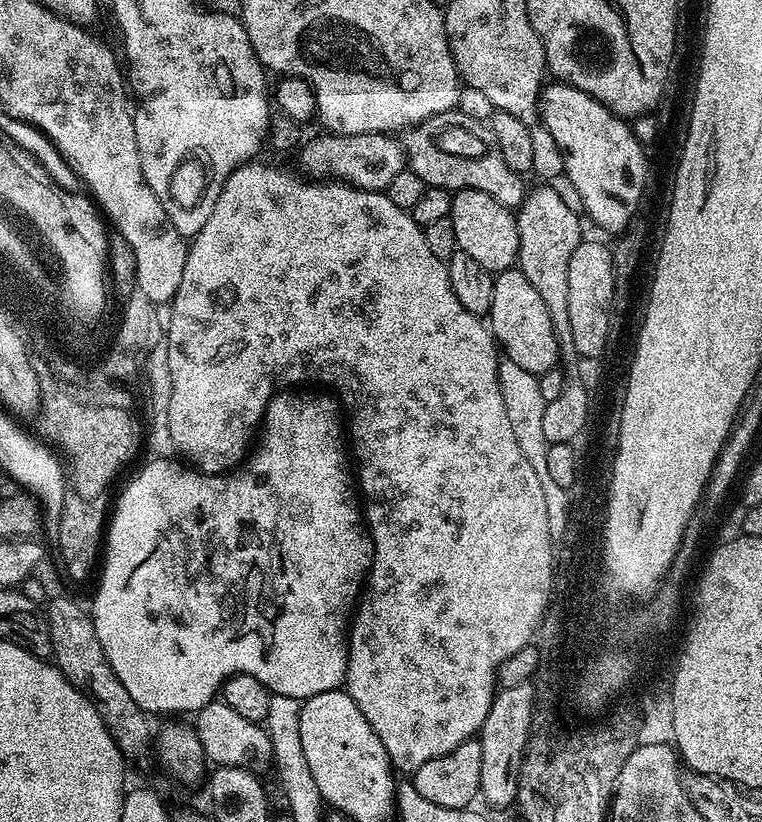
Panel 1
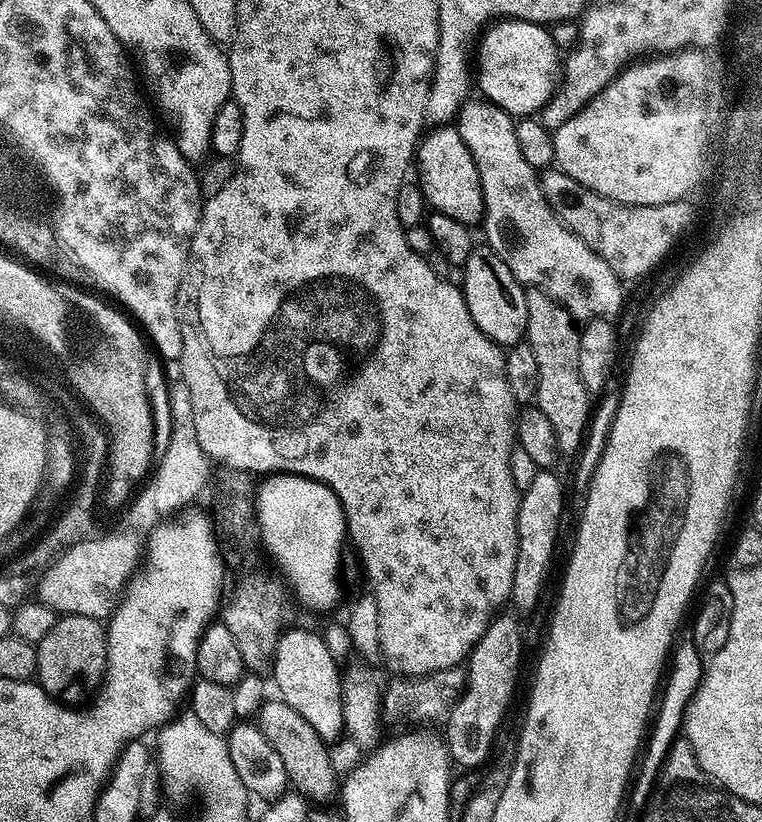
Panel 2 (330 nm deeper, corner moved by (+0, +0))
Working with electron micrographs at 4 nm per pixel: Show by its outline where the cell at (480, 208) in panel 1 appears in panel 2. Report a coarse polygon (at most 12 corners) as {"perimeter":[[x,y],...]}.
{"perimeter":[[454,126],[419,141],[432,212],[479,225],[482,182]]}

